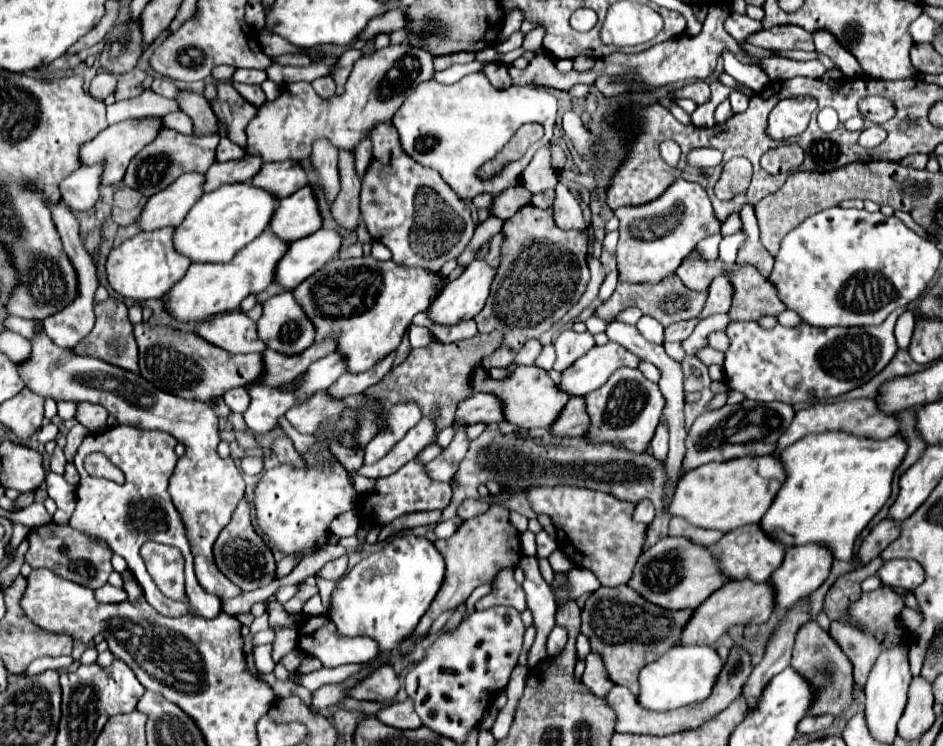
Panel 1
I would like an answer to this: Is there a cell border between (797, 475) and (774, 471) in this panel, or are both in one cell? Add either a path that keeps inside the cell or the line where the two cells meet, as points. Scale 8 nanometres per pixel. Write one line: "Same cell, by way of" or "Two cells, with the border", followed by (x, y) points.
Two cells, with the border (760, 523), (766, 512), (770, 509), (776, 494), (787, 480), (786, 471), (779, 456)

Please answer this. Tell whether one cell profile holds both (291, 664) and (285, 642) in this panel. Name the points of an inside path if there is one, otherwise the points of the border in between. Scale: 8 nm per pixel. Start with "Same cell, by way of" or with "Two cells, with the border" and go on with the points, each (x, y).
Two cells, with the border (281, 663), (282, 658), (284, 658), (284, 656), (287, 656), (291, 651), (294, 651), (298, 648)

